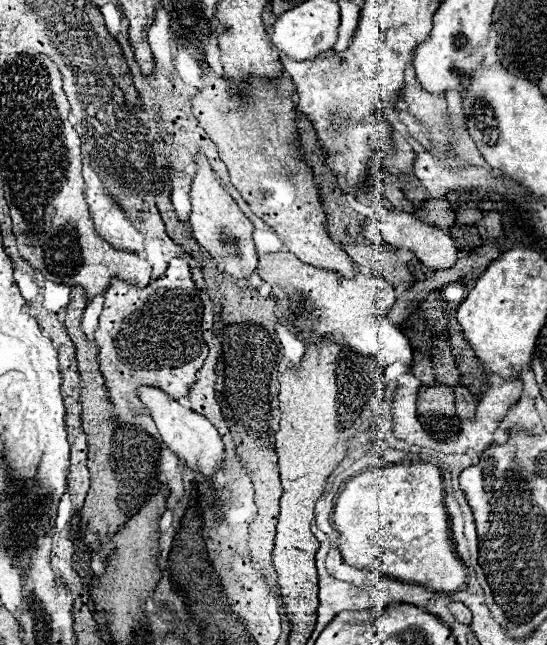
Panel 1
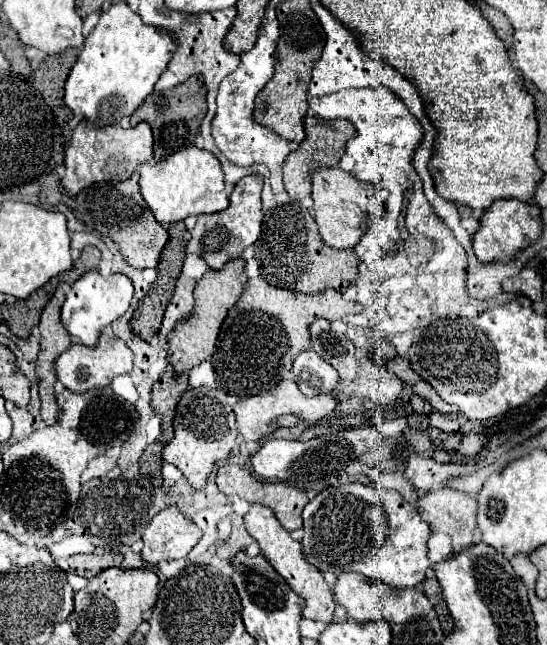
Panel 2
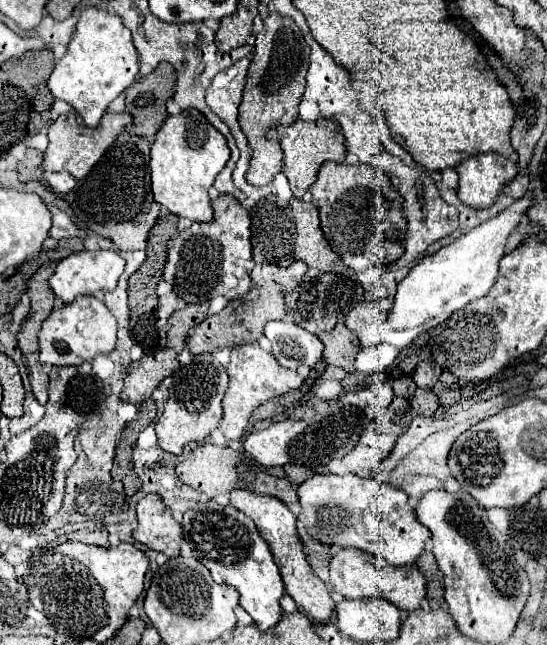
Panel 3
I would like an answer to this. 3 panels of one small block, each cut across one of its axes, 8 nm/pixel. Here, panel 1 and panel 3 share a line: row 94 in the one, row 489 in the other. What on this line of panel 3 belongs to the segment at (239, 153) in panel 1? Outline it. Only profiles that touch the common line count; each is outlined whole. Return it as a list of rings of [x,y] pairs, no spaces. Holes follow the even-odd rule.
[[[200,444],[198,448],[194,448],[188,454],[188,458],[176,466],[176,474],[180,476],[180,480],[184,484],[188,484],[190,488],[194,488],[198,492],[204,492],[210,498],[214,498],[222,492],[232,492],[234,488],[244,488],[244,490],[250,490],[250,492],[276,496],[286,506],[290,506],[292,502],[298,500],[298,494],[296,494],[294,486],[288,480],[274,478],[274,476],[262,472],[262,468],[258,468],[256,462],[252,458],[248,458],[246,454],[242,454],[242,452],[220,448],[220,446],[214,446],[214,444]],[[286,484],[288,484],[288,488],[286,488]]]

